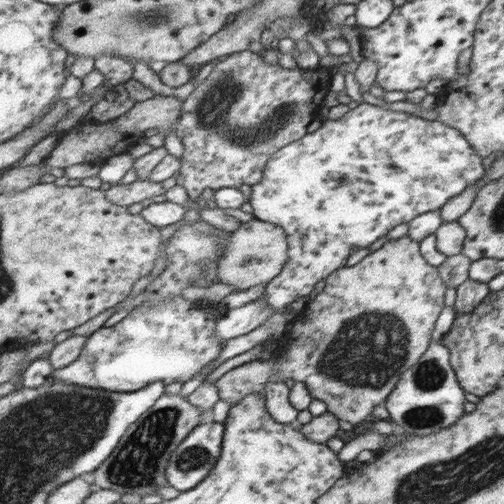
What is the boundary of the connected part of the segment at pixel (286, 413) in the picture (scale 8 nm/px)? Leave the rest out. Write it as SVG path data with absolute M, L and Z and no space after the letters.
M269 381L266 384L266 405L273 418L283 424L298 422L299 412L290 401L290 389L285 381Z

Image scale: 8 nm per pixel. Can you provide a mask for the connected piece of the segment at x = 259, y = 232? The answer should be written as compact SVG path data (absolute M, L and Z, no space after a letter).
M253 218L230 235L227 252L218 262L218 280L237 290L268 284L281 274L289 261L289 244L285 230L276 224Z

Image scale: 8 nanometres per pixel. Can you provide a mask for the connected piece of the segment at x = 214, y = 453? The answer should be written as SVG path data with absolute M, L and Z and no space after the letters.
M213 420L197 425L189 433L189 436L175 450L167 466L167 481L173 489L181 492L192 491L208 479L221 457L225 429L224 423Z

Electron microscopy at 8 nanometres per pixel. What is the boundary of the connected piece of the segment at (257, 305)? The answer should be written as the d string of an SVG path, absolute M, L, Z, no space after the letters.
M257 299L241 308L227 310L216 322L214 334L220 338L220 344L225 346L232 338L245 336L266 323L275 313L266 300Z

